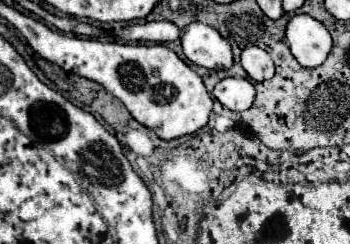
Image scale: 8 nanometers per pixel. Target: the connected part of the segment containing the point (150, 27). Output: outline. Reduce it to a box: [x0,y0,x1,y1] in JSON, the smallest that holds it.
[129,21,181,43]

